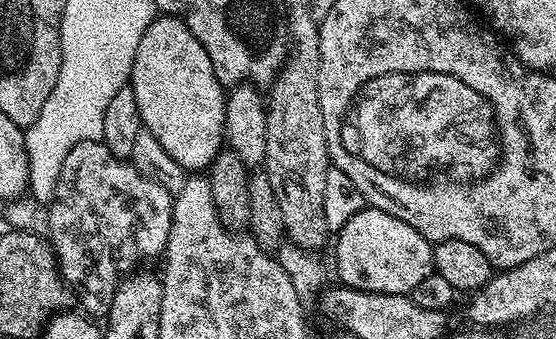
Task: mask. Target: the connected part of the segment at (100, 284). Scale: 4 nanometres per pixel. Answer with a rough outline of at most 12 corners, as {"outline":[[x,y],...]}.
{"outline":[[103,142],[69,150],[46,208],[64,283],[106,316],[166,252],[172,192]]}

